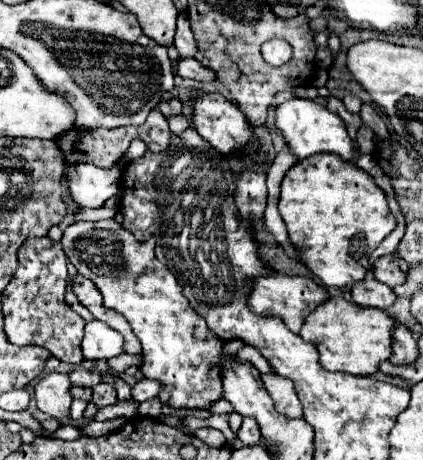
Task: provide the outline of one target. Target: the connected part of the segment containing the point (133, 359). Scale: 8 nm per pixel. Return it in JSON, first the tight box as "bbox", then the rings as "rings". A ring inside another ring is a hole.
{"bbox":[107,354,143,374],"rings":[[[123,354],[123,356],[117,356],[117,358],[113,358],[113,360],[107,360],[107,364],[109,364],[109,368],[115,372],[115,374],[121,374],[123,370],[127,370],[129,366],[139,366],[141,364],[141,360],[143,360],[143,356],[141,354]]]}

